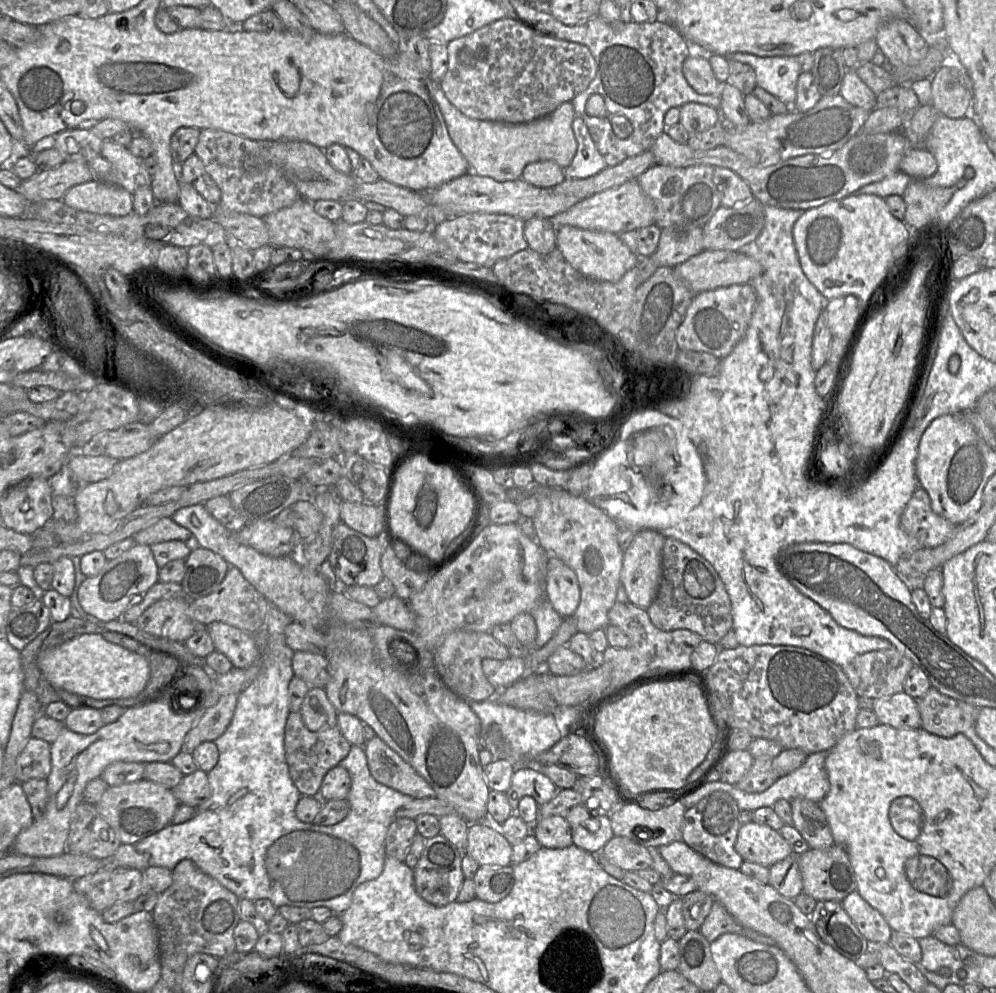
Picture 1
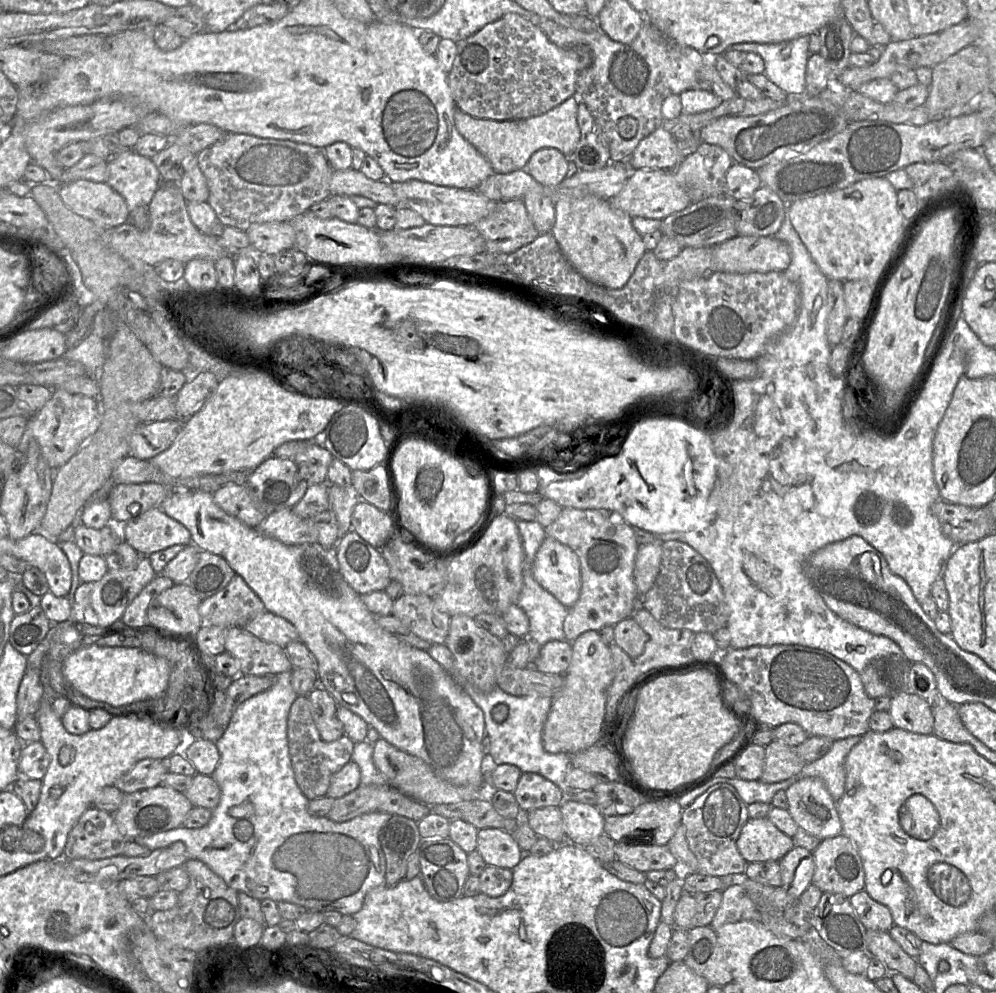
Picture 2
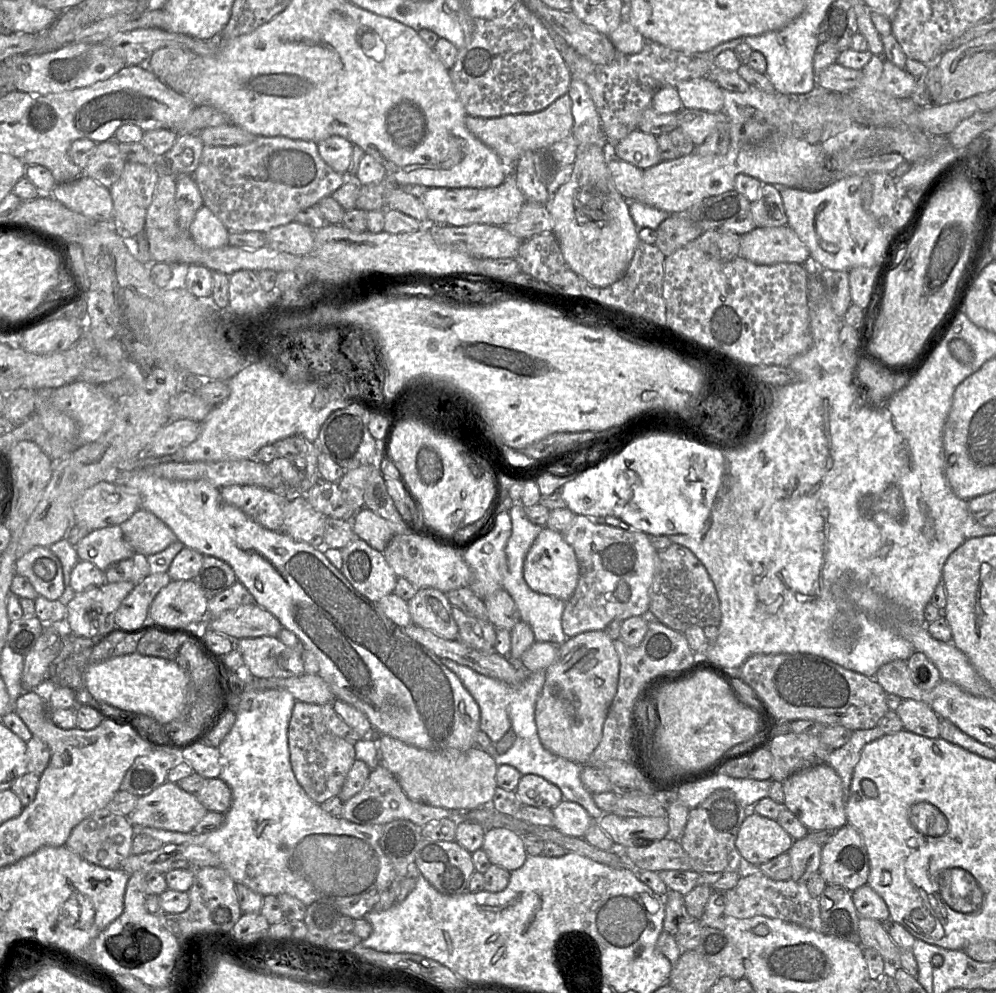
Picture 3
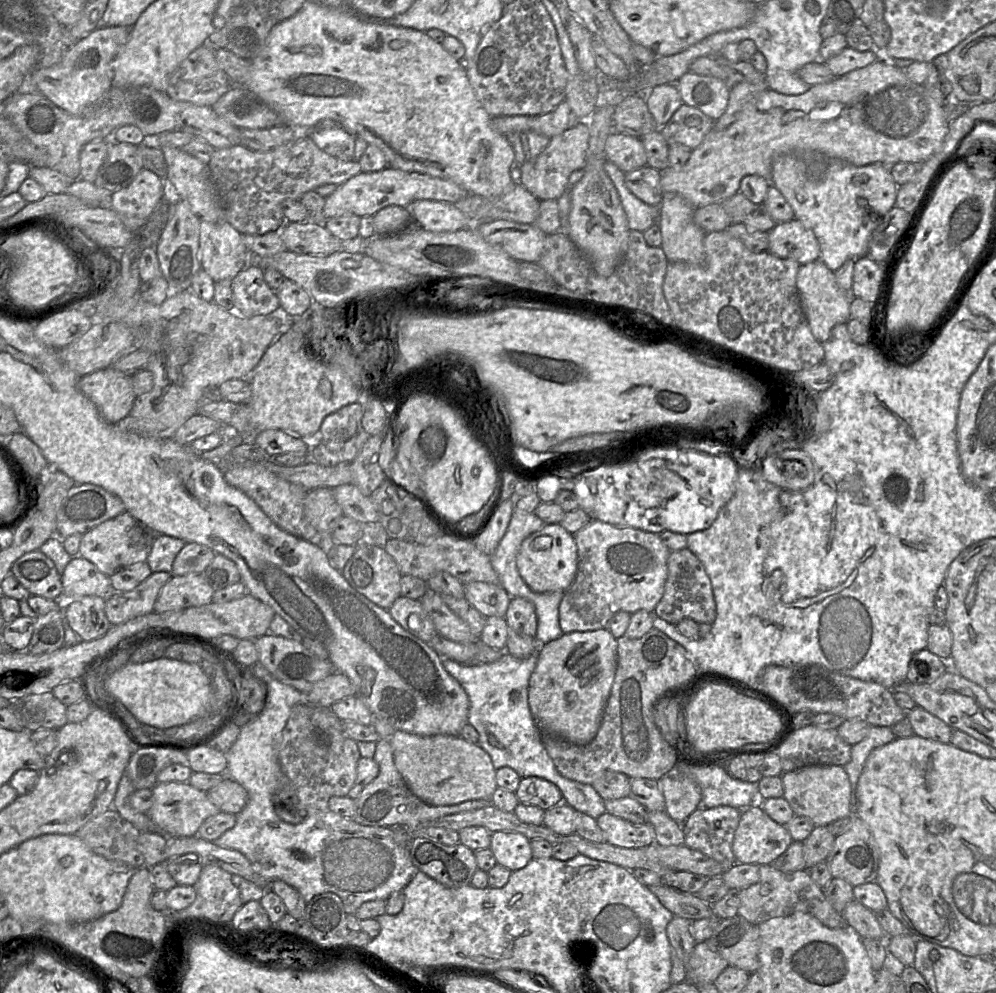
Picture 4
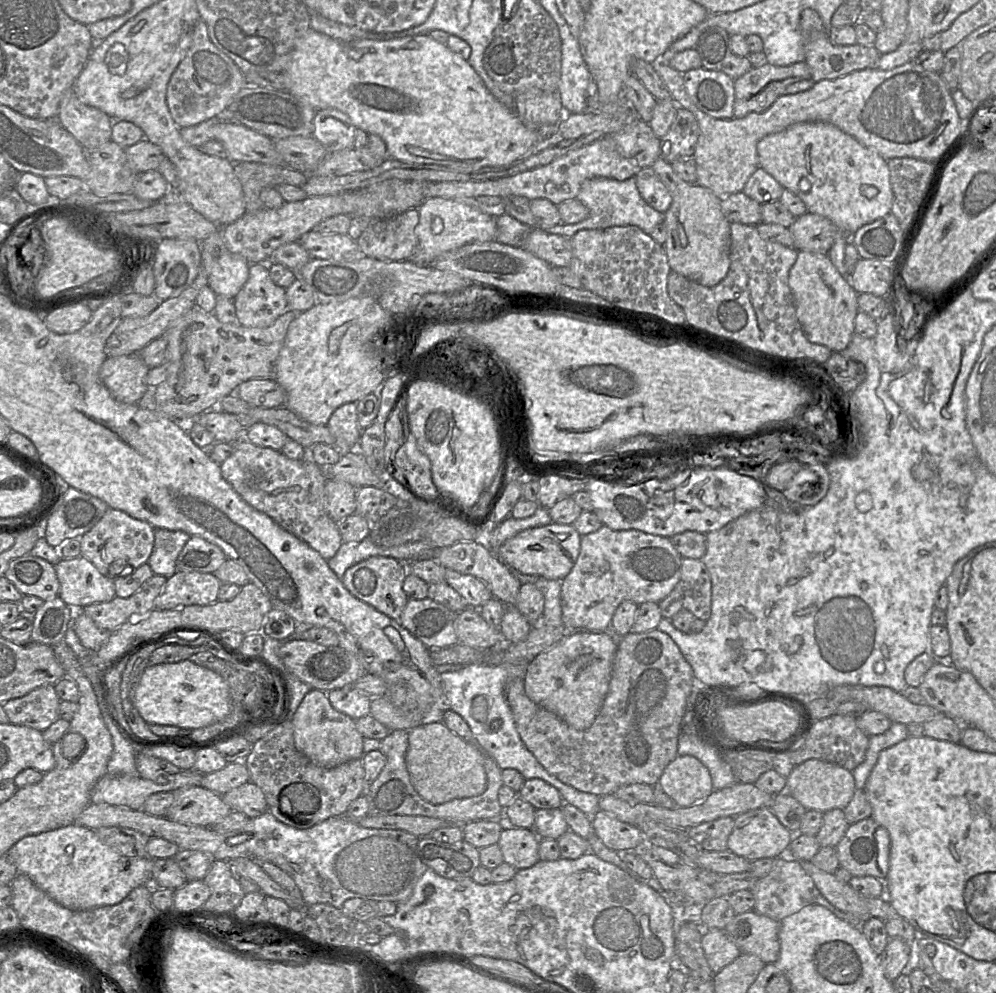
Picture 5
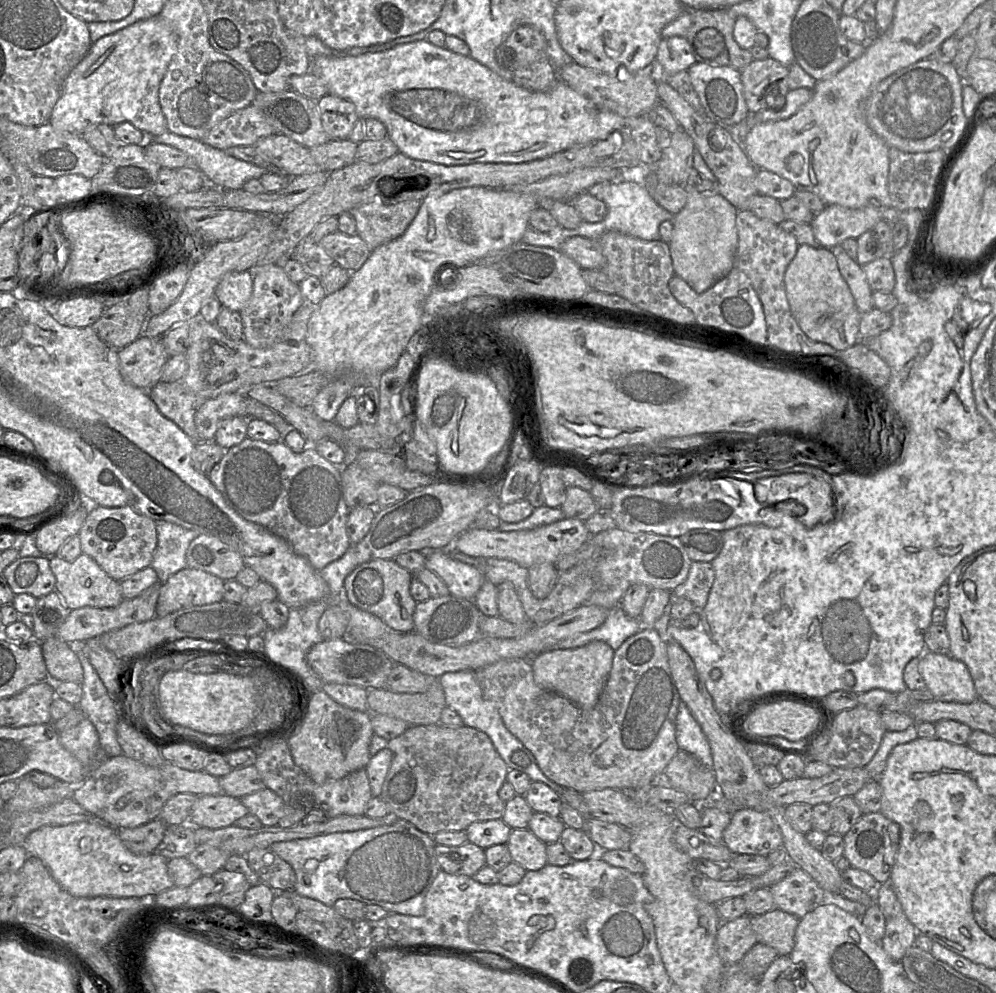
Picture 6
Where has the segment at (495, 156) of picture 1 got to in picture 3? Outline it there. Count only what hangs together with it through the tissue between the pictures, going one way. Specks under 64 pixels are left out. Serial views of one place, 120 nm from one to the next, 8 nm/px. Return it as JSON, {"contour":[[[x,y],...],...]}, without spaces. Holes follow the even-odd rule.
{"contour":[[[565,94],[545,109],[522,114],[509,114],[499,117],[483,118],[467,115],[467,129],[482,143],[493,149],[507,165],[508,171],[518,157],[525,151],[545,151],[550,145],[572,133],[574,120],[572,116],[572,100]]]}

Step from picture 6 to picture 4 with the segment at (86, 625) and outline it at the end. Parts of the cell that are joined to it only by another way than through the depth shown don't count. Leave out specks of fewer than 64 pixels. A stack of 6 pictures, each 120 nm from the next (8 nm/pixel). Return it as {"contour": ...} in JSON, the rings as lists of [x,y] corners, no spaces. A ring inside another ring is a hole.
{"contour":[[[152,572],[133,590],[111,593],[105,598],[105,614],[111,625],[122,624],[154,611],[154,603],[171,572]]]}

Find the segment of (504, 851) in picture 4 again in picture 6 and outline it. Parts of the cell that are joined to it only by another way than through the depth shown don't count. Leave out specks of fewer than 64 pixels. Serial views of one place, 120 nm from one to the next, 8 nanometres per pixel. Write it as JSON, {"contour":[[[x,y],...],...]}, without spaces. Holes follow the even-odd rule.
{"contour":[[[528,828],[512,830],[507,842],[512,861],[526,871],[537,871],[548,864],[546,845]]]}

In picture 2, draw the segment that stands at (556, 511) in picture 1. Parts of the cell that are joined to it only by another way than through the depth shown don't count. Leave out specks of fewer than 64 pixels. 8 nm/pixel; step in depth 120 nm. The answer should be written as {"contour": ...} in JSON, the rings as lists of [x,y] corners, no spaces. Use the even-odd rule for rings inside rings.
{"contour":[[[569,507],[563,508],[558,518],[551,525],[545,527],[546,536],[569,546],[577,554],[580,561],[582,581],[580,596],[577,602],[568,609],[563,624],[567,641],[574,641],[588,630],[599,631],[604,626],[614,626],[621,620],[631,617],[639,605],[640,596],[633,576],[635,558],[639,548],[634,530],[635,528],[616,512]]]}

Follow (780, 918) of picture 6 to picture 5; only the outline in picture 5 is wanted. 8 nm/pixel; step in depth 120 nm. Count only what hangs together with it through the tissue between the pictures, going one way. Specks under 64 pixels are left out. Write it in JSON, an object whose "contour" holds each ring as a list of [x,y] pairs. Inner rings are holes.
{"contour":[[[748,911],[735,915],[724,930],[741,954],[753,954],[765,964],[774,963],[778,959],[779,921],[755,911]]]}

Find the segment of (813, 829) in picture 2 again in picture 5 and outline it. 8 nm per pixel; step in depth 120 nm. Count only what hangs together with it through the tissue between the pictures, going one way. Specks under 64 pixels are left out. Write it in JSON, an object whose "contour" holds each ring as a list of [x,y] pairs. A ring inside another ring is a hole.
{"contour":[[[808,759],[796,765],[786,778],[786,792],[806,810],[825,813],[832,809],[844,809],[856,790],[852,772],[831,762]]]}

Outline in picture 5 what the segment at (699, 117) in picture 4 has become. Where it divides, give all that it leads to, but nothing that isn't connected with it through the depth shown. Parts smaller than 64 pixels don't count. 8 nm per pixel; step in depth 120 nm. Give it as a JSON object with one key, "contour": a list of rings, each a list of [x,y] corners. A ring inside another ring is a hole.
{"contour":[[[678,108],[669,131],[660,139],[660,158],[671,164],[680,158],[693,157],[699,134],[695,116],[685,108]]]}

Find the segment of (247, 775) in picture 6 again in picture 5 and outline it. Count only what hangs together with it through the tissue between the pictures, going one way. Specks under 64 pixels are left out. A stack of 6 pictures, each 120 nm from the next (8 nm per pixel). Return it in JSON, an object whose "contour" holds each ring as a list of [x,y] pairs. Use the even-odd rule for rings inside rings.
{"contour":[[[244,762],[228,763],[223,769],[204,774],[201,786],[219,795],[250,781],[250,774]]]}

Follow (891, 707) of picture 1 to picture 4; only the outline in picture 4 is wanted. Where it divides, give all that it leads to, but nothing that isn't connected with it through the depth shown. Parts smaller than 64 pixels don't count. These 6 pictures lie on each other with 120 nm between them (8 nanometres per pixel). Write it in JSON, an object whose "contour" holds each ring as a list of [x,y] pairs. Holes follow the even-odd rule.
{"contour":[[[920,706],[907,712],[914,734],[941,743],[950,743],[953,729],[943,720]]]}

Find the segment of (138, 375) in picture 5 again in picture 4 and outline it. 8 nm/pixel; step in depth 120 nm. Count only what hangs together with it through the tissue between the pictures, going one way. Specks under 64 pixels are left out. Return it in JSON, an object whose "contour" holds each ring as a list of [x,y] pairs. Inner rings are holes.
{"contour":[[[107,367],[80,377],[78,387],[94,403],[101,417],[106,422],[117,424],[129,414],[137,398],[132,386],[131,377],[117,371],[113,367]]]}

